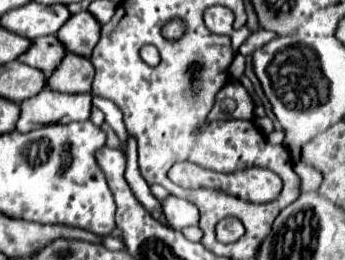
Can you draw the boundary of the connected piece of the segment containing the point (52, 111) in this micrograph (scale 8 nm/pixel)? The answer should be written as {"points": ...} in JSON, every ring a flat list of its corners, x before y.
{"points":[[47,86,21,102,21,116,17,122,19,132,29,132,45,124,55,124,65,116,65,122,87,120,91,114,91,94,57,94]]}

